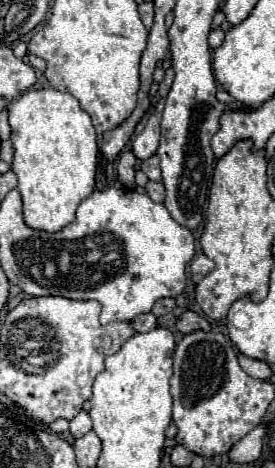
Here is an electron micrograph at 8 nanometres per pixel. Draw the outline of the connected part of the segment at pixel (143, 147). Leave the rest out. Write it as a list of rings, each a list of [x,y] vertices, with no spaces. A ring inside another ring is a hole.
[[[169,67],[165,71],[165,79],[161,81],[159,85],[159,91],[153,99],[153,105],[151,105],[151,115],[147,119],[147,125],[143,127],[141,133],[133,135],[131,139],[131,151],[133,155],[139,159],[139,161],[145,161],[149,157],[153,157],[157,153],[157,147],[159,147],[159,135],[161,135],[161,113],[163,113],[163,107],[165,107],[165,97],[171,89],[171,83],[173,83],[173,69]]]

